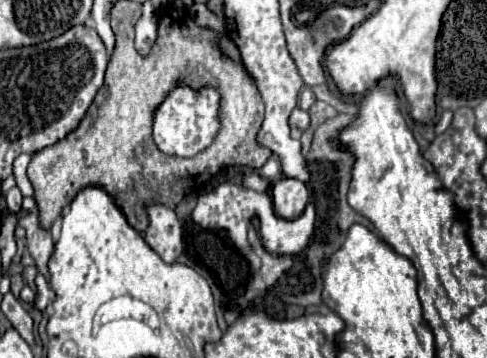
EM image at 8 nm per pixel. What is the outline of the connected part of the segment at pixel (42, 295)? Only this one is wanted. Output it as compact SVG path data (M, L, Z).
M41 274L35 278L35 284L37 284L37 302L35 302L35 308L43 312L55 300L55 292L51 290L49 282Z

